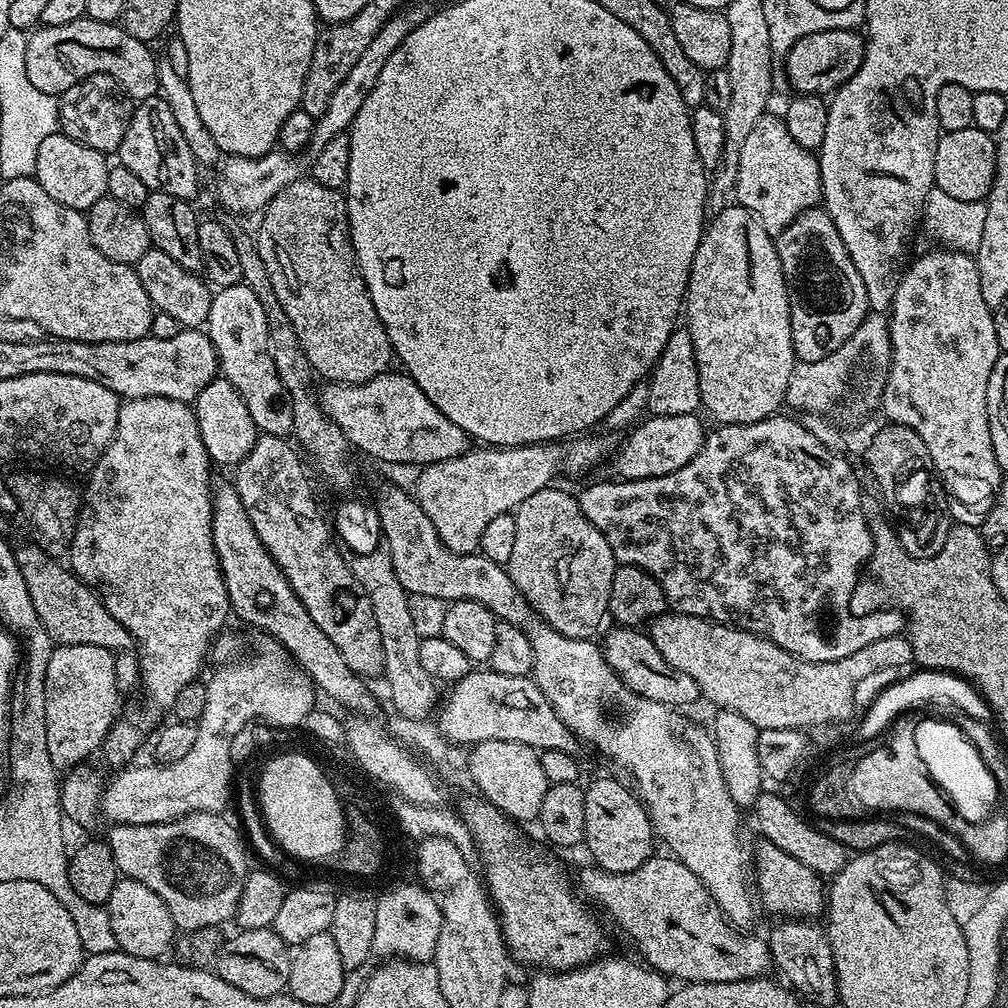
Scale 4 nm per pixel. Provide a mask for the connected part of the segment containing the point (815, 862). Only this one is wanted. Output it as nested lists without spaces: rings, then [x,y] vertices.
[[[771,790],[765,791],[756,799],[754,813],[756,812],[756,824],[767,843],[778,846],[778,850],[786,850],[790,858],[798,858],[810,871],[821,878],[837,876],[845,868],[850,859],[850,853],[842,842],[834,842],[826,834],[820,832],[819,827],[807,824],[786,801],[780,796],[775,796]]]

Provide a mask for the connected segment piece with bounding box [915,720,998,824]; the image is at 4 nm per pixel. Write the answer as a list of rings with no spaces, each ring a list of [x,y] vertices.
[[[924,720],[915,725],[918,754],[922,754],[922,762],[926,762],[926,770],[934,778],[934,782],[949,800],[956,812],[972,824],[978,824],[989,819],[988,811],[996,800],[996,785],[998,780],[983,764],[979,750],[968,740],[959,723],[951,724],[948,720]]]

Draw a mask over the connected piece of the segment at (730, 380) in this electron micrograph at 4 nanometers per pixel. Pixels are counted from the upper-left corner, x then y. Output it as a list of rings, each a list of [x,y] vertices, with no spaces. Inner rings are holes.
[[[731,206],[732,208],[724,208],[716,217],[707,221],[702,238],[698,242],[698,250],[694,254],[694,262],[692,263],[692,269],[690,270],[690,278],[688,279],[688,295],[686,297],[686,327],[690,338],[694,342],[694,358],[696,359],[696,365],[698,366],[698,386],[700,387],[700,402],[703,411],[708,411],[710,415],[716,419],[716,422],[720,424],[753,424],[759,420],[766,420],[770,416],[775,416],[781,411],[781,406],[785,403],[785,396],[787,394],[787,387],[790,384],[791,372],[795,370],[798,363],[796,358],[796,351],[794,350],[794,342],[792,341],[792,315],[790,314],[790,306],[788,305],[788,283],[784,281],[784,275],[782,274],[782,262],[778,258],[776,253],[776,242],[772,235],[770,235],[764,227],[761,226],[758,217],[753,216],[752,213],[741,208],[739,206]]]

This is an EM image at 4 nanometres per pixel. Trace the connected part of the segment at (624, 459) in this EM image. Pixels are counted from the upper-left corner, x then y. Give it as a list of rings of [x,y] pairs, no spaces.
[[[678,414],[677,416],[653,416],[641,419],[627,433],[628,436],[624,440],[624,445],[615,453],[616,456],[616,472],[621,481],[626,480],[645,480],[646,478],[658,478],[662,474],[674,474],[674,470],[682,470],[682,466],[686,466],[693,460],[702,450],[706,439],[706,428],[700,425],[699,415]]]

